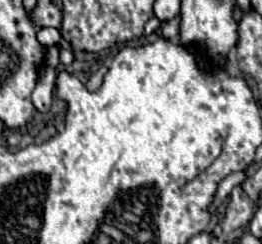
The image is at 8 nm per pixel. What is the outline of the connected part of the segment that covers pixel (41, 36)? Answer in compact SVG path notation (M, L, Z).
M41 27L41 29L37 31L37 39L39 39L41 45L51 47L51 45L57 45L57 43L59 43L61 33L59 33L59 29L55 29L55 27Z

